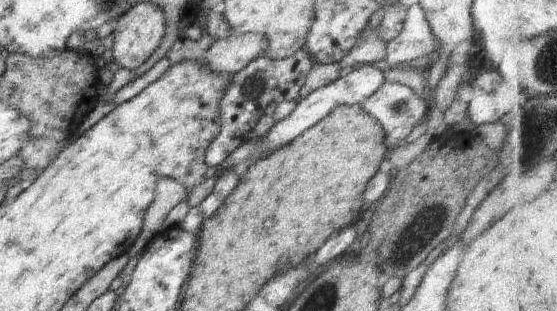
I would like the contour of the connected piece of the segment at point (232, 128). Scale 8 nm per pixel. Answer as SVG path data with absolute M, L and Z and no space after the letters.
M303 48L294 56L282 58L282 60L272 60L262 55L237 72L228 82L228 88L220 100L220 134L206 149L207 166L217 168L223 164L230 152L234 152L240 144L248 140L250 132L254 130L254 126L258 124L258 120L262 118L264 109L270 102L294 101L299 96L313 63L311 55L306 48Z

